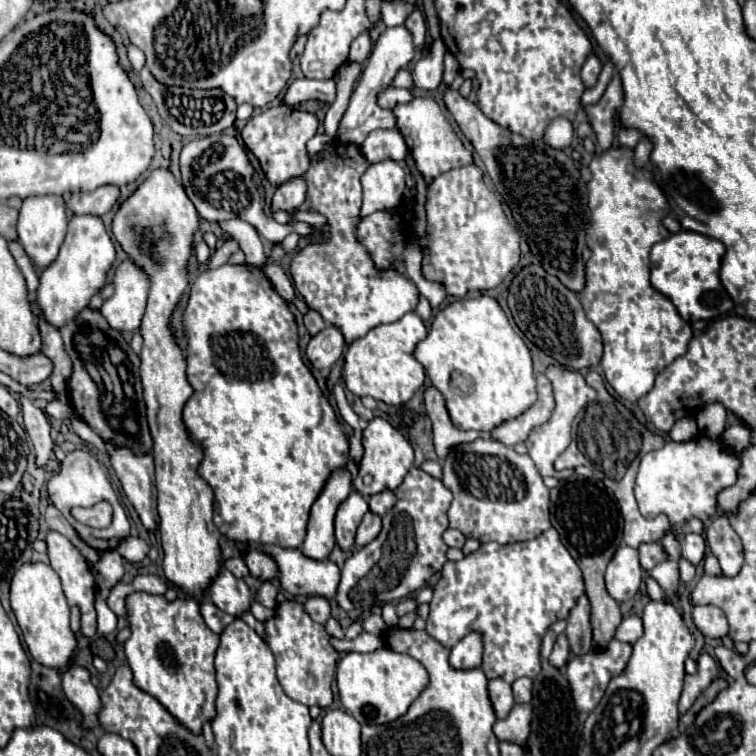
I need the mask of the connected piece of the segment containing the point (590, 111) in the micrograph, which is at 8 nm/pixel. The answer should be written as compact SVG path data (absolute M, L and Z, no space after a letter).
M620 82L610 84L600 98L600 102L594 105L582 104L582 110L586 112L592 130L596 134L596 142L602 150L608 150L614 140L614 116L620 110L620 102L624 102L624 90L620 90Z

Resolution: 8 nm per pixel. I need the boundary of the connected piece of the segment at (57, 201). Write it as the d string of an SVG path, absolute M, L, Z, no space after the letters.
M36 196L24 200L18 218L18 240L24 246L36 272L42 272L46 266L50 266L56 260L56 254L64 242L66 224L68 224L66 204L62 196Z

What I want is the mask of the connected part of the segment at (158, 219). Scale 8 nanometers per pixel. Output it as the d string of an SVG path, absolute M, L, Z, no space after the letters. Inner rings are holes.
M156 168L150 172L150 176L136 188L136 192L122 202L122 206L118 208L114 220L112 220L112 234L116 238L116 242L122 246L122 250L128 254L128 258L132 262L136 262L136 266L140 266L144 270L144 274L150 280L150 294L148 294L148 306L146 306L146 314L142 318L140 324L140 336L144 340L142 346L142 366L140 366L140 378L142 378L142 386L144 386L144 402L146 402L146 410L148 410L148 426L150 426L150 434L154 440L154 464L156 464L156 486L158 486L158 514L160 514L160 542L162 542L162 550L164 550L164 574L170 582L174 582L178 588L202 596L206 592L206 586L210 584L210 580L218 574L220 568L220 532L212 522L212 502L214 502L214 494L212 488L204 482L204 478L198 474L198 464L204 458L202 448L192 440L184 420L182 420L182 410L184 404L188 402L188 398L192 398L194 390L188 382L186 376L186 358L184 352L178 344L178 338L174 336L172 328L170 328L170 320L172 320L172 312L174 308L180 304L184 290L188 288L188 260L192 254L192 240L196 230L200 228L200 216L196 214L196 208L192 204L192 200L188 198L182 182L176 180L176 176L168 170L168 168ZM140 238L150 238L156 242L154 248L150 250L142 250L140 248ZM152 252L156 252L158 256L152 258Z

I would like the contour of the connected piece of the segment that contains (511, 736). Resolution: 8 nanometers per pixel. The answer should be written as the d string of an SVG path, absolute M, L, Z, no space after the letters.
M516 704L508 718L496 720L494 734L500 742L516 742L520 746L526 744L526 738L530 734L530 718L532 718L532 706L530 704Z

